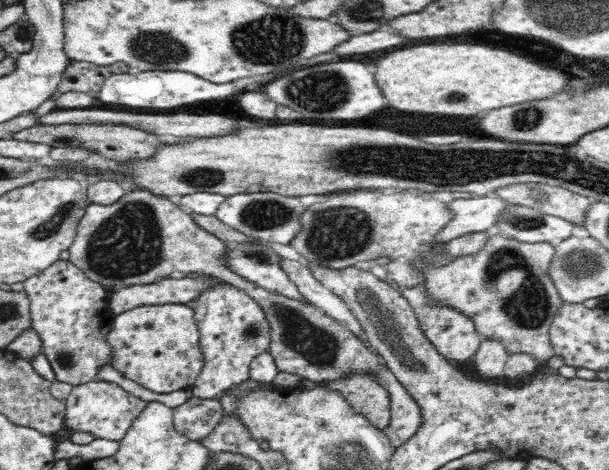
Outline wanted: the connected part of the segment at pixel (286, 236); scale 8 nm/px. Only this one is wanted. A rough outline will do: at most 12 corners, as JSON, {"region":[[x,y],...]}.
{"region":[[276,193],[225,197],[214,215],[253,240],[290,245],[309,210]]}

